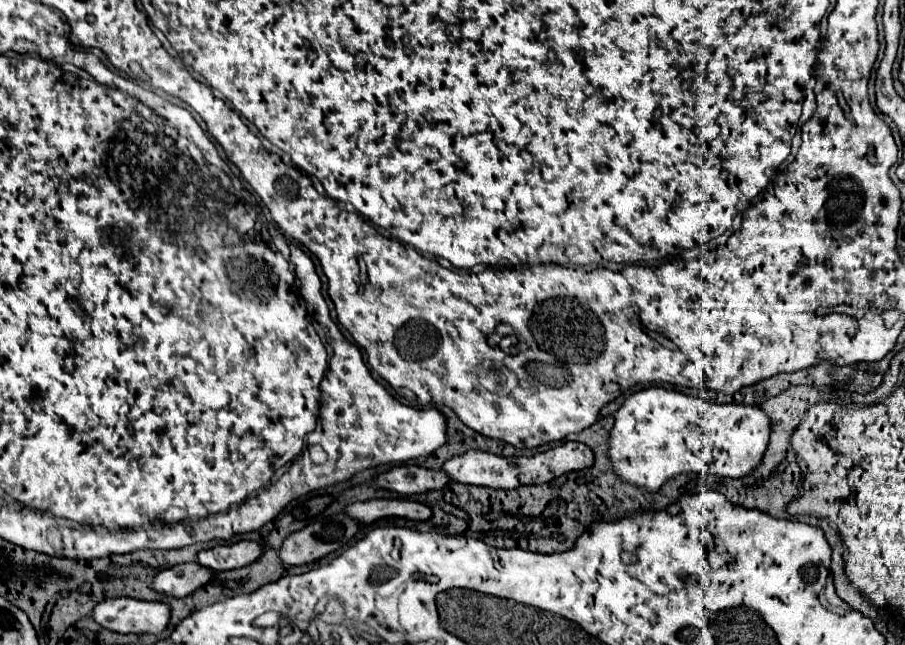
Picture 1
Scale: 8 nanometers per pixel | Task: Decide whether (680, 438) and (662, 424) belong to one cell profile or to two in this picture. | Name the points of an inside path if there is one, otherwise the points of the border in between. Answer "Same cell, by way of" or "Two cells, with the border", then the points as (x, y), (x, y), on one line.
Same cell, by way of (668, 437)

